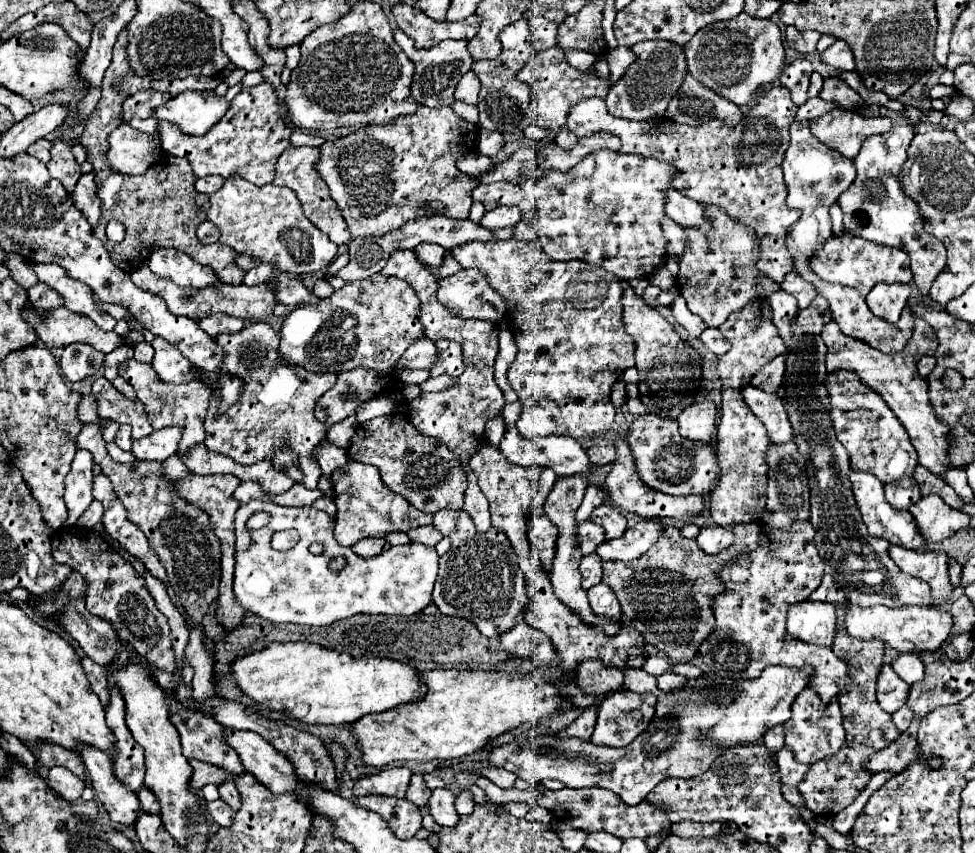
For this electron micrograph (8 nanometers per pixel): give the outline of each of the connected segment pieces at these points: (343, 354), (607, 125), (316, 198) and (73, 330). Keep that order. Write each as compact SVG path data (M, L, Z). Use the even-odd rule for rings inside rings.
M375 273L361 283L347 283L341 291L333 291L327 299L321 299L315 305L299 305L291 311L281 327L281 359L287 359L293 365L307 367L309 371L351 371L357 367L367 367L375 371L391 371L399 357L405 353L409 345L417 339L425 337L425 329L419 321L421 305L413 291L413 287L397 277L387 277L383 273Z
M783 85L765 89L755 105L749 107L751 115L741 119L737 125L727 125L721 119L711 119L701 125L679 125L667 119L651 121L627 121L617 119L607 113L605 101L599 97L589 97L577 103L569 117L567 129L579 139L597 131L613 133L621 139L621 153L635 153L643 157L653 157L673 165L679 171L673 187L703 203L719 205L739 223L755 227L759 231L763 251L759 259L759 269L777 283L793 269L793 259L787 253L785 237L789 227L801 217L799 211L789 209L785 203L787 187L783 181L783 155L789 147L789 125L795 121L797 105L791 101L791 93Z
M293 145L287 147L277 161L277 175L273 179L273 185L293 189L297 193L301 205L303 205L305 215L313 219L313 225L317 229L321 229L323 233L327 233L333 243L345 245L351 241L351 235L345 227L345 219L341 217L341 211L335 207L335 201L329 195L327 183L321 179L319 171L315 169L315 163L319 161L319 157L321 157L321 151L313 149L313 147L293 147Z
M25 307L23 317L49 349L67 347L71 343L87 343L107 355L125 343L123 337L119 337L115 331L103 331L101 327L91 323L91 319L75 315L65 307L51 311L51 319L35 319L35 313Z

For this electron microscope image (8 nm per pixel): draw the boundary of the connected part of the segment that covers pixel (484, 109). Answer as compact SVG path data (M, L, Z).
M519 19L517 23L507 25L501 35L501 53L493 61L475 61L471 65L471 71L481 81L481 95L479 95L479 119L483 129L495 129L499 133L521 133L527 125L535 123L535 97L531 95L531 89L517 81L517 71L531 59L533 47L531 47L531 35L527 19Z

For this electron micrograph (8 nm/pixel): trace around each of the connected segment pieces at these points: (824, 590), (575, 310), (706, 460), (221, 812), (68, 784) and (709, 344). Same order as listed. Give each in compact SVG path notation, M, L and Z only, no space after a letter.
M825 575L821 585L811 593L811 601L825 601L825 603L841 603L847 599L847 593L831 579L831 575Z
M471 241L463 243L463 247L453 247L449 253L461 267L475 267L483 271L491 287L507 301L507 321L519 349L507 371L509 385L523 405L523 411L515 423L519 433L523 437L567 435L573 439L607 433L615 417L615 407L609 399L611 385L623 377L625 369L635 365L635 341L631 335L627 335L623 325L621 279L609 271L603 271L603 267L591 267L579 261L551 261L539 243L531 241Z
M641 415L639 419L633 421L631 431L627 433L627 441L631 445L637 471L651 489L667 495L705 495L715 489L715 475L719 475L719 467L715 467L715 447L683 439L677 431L677 421L657 419L657 415Z
M211 801L207 803L207 813L209 813L209 819L219 823L221 827L231 827L233 823L233 817L235 817L235 811L225 803L225 801Z
M51 767L47 783L65 801L79 799L81 791L85 787L85 783L77 775L73 775L71 771L67 771L65 767Z
M713 327L705 329L705 331L701 333L699 341L701 341L711 353L715 353L715 355L725 355L725 353L729 351L729 341L725 341L723 335L721 335L717 329L713 329Z

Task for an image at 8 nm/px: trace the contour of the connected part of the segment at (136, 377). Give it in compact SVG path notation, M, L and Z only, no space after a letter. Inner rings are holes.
M135 359L123 361L119 365L119 375L135 389L137 399L145 405L145 411L149 415L149 421L153 429L163 429L163 427L181 427L183 429L183 439L177 455L187 453L193 445L203 443L205 439L205 429L203 429L203 411L207 411L207 399L211 391L203 387L203 383L185 383L185 385L171 385L163 383L159 375L155 375L155 369L149 363L139 363Z

